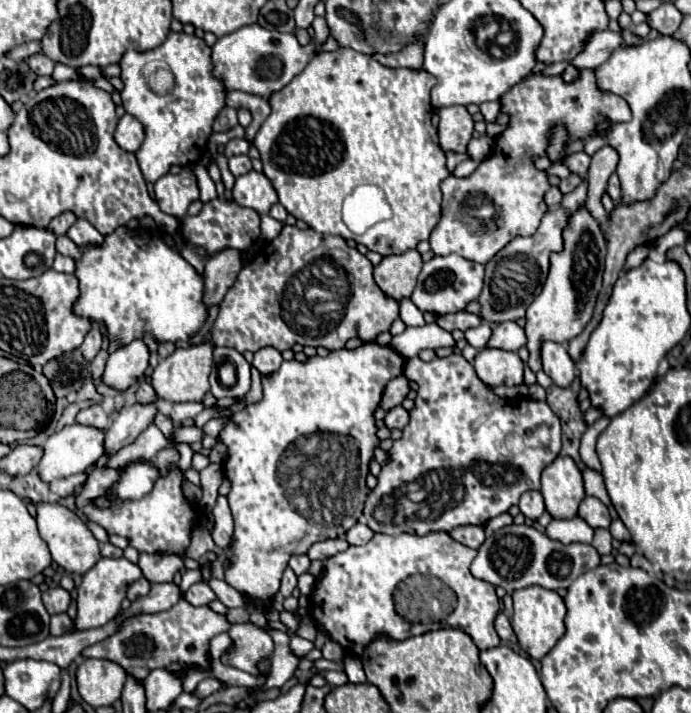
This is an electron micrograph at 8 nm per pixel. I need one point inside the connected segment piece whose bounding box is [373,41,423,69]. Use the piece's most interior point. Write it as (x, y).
(412, 56)

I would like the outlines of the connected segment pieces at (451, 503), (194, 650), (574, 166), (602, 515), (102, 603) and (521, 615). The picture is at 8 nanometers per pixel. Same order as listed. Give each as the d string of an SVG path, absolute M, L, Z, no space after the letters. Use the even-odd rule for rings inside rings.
M453 353L449 357L435 357L431 361L421 361L419 357L407 359L403 375L419 385L415 407L409 411L411 421L405 425L403 435L393 447L387 451L389 461L381 467L377 475L377 487L367 495L363 515L367 525L375 533L417 533L427 535L433 531L451 531L461 525L485 525L489 519L507 513L511 505L519 503L519 497L525 491L539 491L539 479L545 465L549 465L561 451L561 425L559 417L551 413L545 401L535 399L505 399L493 393L475 373L473 365L461 355ZM431 471L449 471L457 477L453 491L435 493L431 491L431 499L437 499L437 509L427 513L427 517L405 517L395 519L397 515L387 513L387 497L391 497L403 485L417 481L421 475Z
M185 599L175 603L169 611L153 613L153 615L139 615L131 617L123 623L123 629L115 633L113 637L95 643L83 651L83 657L97 657L97 659L109 659L117 661L127 673L135 675L137 679L145 679L151 669L167 667L167 669L179 669L181 665L195 665L195 667L207 667L207 649L209 639L217 633L227 631L231 625L227 623L225 615L213 613L209 607L193 607Z
M583 151L563 157L563 165L565 165L571 173L579 173L581 177L585 177L585 175L587 175L589 163L591 163L591 157L589 157L587 153L583 153Z
M586 496L581 505L579 505L579 517L587 521L589 527L597 529L597 527L603 527L607 529L609 523L611 523L611 517L609 517L609 511L607 507L597 499L597 497Z
M125 557L99 559L97 565L83 575L83 583L77 589L77 617L73 621L73 631L103 627L107 621L111 621L121 609L121 601L125 599L127 587L139 577L141 577L141 569L129 563Z
M537 585L515 591L513 593L513 619L511 619L511 625L513 625L513 631L519 639L521 649L533 659L543 659L565 633L565 623L563 623L565 613L567 613L565 603L555 591L549 591L549 589L537 587Z

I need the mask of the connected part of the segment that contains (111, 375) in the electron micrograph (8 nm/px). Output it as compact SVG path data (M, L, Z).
M135 339L109 355L103 381L113 389L123 391L139 377L143 377L147 367L149 367L149 349L141 339Z

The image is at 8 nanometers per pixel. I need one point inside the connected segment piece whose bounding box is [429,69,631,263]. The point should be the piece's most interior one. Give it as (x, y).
(507, 184)

